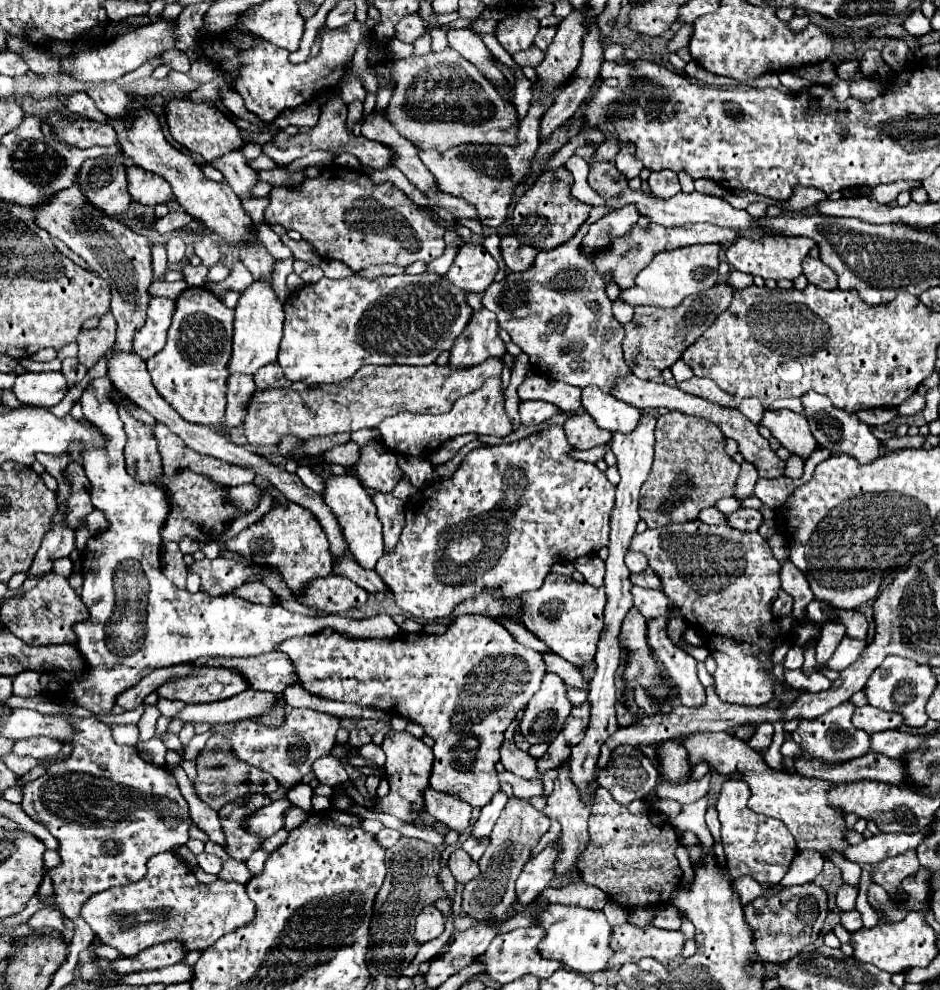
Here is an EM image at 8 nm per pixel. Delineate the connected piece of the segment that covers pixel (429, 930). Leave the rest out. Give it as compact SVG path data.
M433 904L425 906L423 912L417 916L415 940L419 944L425 944L425 942L437 938L443 930L445 930L445 926L443 926L443 914Z

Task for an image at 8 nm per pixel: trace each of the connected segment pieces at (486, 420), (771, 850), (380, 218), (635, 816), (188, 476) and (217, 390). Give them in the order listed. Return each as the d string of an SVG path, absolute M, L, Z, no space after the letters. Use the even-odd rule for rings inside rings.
M499 376L485 380L485 384L477 392L459 398L447 414L400 412L385 418L375 428L381 434L381 442L399 456L429 456L437 446L459 434L491 434L503 438L513 432L511 418L505 412L505 398L503 398Z
M727 778L723 782L723 790L717 800L721 840L723 840L723 848L727 856L727 872L731 874L731 878L751 876L759 884L763 882L777 884L785 876L791 860L797 856L795 838L791 836L787 826L783 826L783 822L749 810L747 808L749 796L751 796L751 790L747 790L747 784L743 780Z
M325 166L317 178L305 180L299 188L275 186L271 190L271 202L265 210L265 220L269 224L279 224L285 230L297 230L309 244L313 244L319 258L339 260L349 266L353 274L365 270L371 264L389 262L409 266L417 260L431 262L445 250L445 230L427 212L413 204L403 190L399 190L393 182L373 182L363 170L349 170L341 166Z
M599 788L591 806L589 836L591 840L577 860L581 880L601 888L613 902L625 906L627 910L667 902L681 886L683 870L675 856L679 846L677 830L657 816L643 800L619 806L607 790Z
M181 468L181 470L177 470L175 476L161 474L161 478L159 478L159 482L155 482L155 486L159 486L167 494L169 504L171 504L171 512L163 524L163 530L161 530L163 540L179 542L181 538L191 538L197 542L213 542L237 518L243 516L241 510L231 502L229 494L227 494L229 486L215 482L209 476L195 474L193 470Z
M187 288L177 298L177 310L169 328L165 348L147 360L147 370L157 392L187 422L211 426L229 434L225 426L227 366L233 344L233 310L225 308L217 296L205 288Z

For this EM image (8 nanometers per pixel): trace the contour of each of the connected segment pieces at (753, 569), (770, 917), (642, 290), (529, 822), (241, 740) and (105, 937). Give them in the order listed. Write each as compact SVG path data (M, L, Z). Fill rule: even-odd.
M693 520L693 522L685 522L685 524L671 524L671 526L663 526L663 528L647 528L643 534L635 534L635 538L631 540L631 550L637 550L641 554L645 554L651 570L659 576L661 584L665 586L665 596L669 600L669 606L671 606L671 614L673 618L683 618L687 620L689 626L705 632L703 634L703 640L705 640L705 646L709 648L709 654L711 658L715 660L717 664L717 670L715 670L715 692L717 696L723 700L723 702L731 702L731 704L743 704L743 706L763 706L763 704L769 704L773 700L773 678L771 678L771 670L773 666L767 664L765 668L759 664L757 656L759 652L763 654L773 654L773 650L781 644L793 644L795 642L795 634L793 632L781 632L773 612L771 612L771 606L777 598L777 592L779 592L779 562L773 558L771 554L771 548L767 546L767 542L759 536L759 532L739 532L731 526L709 526L709 524L701 524L699 520Z
M807 882L803 886L783 888L777 894L765 892L753 902L749 902L745 906L745 920L751 926L759 960L767 964L789 962L795 954L799 954L803 948L813 944L819 938L825 916L829 912L827 900L829 900L829 892L825 888L813 882Z
M693 244L681 246L675 250L663 250L653 256L637 276L631 288L619 292L619 300L629 306L659 306L659 308L677 308L683 298L709 290L717 282L719 270L719 246L717 244Z
M509 798L507 806L501 810L499 820L493 826L493 832L489 836L489 846L485 854L479 860L481 874L473 878L463 892L463 912L477 918L489 918L499 916L503 910L509 910L515 906L515 880L519 878L523 866L527 864L527 858L531 856L533 848L539 844L541 836L549 830L551 822L549 816L541 810L535 810L529 800L521 798Z
M293 708L291 714L287 716L287 722L281 728L265 728L251 720L243 720L243 722L235 724L233 734L231 734L229 724L215 726L215 732L227 732L235 754L239 758L243 758L243 762L273 774L273 778L279 782L279 786L289 790L291 786L299 784L305 774L311 772L311 764L317 758L327 756L331 752L331 748L337 742L335 734L339 730L339 722L341 722L339 716L321 714L321 712L315 712L309 708Z
M173 852L155 854L147 862L147 876L143 880L105 890L83 904L83 918L97 938L117 948L123 956L135 956L149 946L169 940L181 942L185 952L203 952L223 934L247 924L253 916L255 904L247 898L243 884L225 880L201 884Z

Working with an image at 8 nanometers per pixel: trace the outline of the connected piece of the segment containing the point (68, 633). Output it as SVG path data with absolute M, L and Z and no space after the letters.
M47 574L39 580L39 584L25 592L21 598L7 598L1 606L1 620L7 624L9 632L21 638L27 646L49 646L49 644L73 644L75 634L71 626L75 622L83 622L89 610L83 600L71 590L67 578L59 574Z

